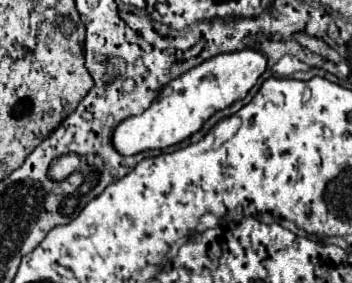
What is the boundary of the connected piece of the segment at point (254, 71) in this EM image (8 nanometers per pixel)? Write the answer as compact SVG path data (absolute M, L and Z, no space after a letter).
M242 49L234 53L216 55L198 67L186 71L184 75L172 79L168 85L172 87L172 95L164 99L156 99L144 113L124 119L112 135L114 149L120 155L136 155L150 149L166 149L170 145L178 145L188 139L206 119L210 119L216 111L244 99L248 91L258 83L260 75L266 71L268 59L264 53L254 49Z

